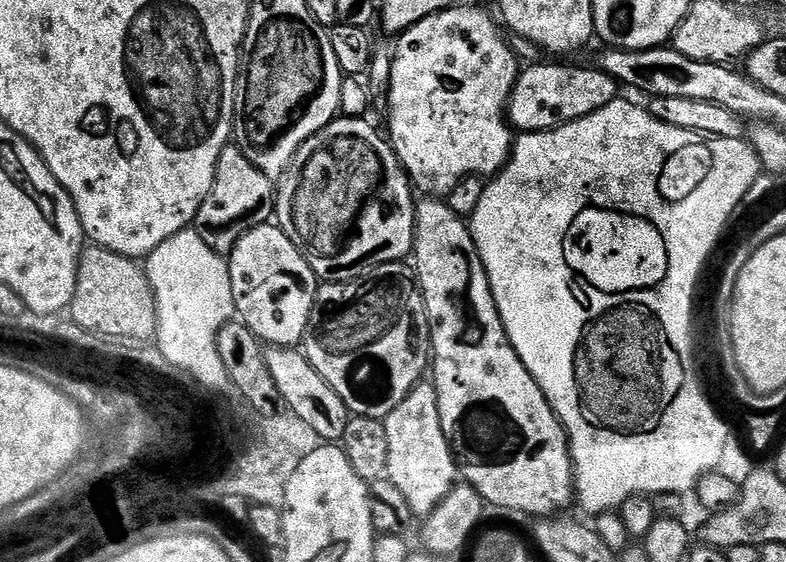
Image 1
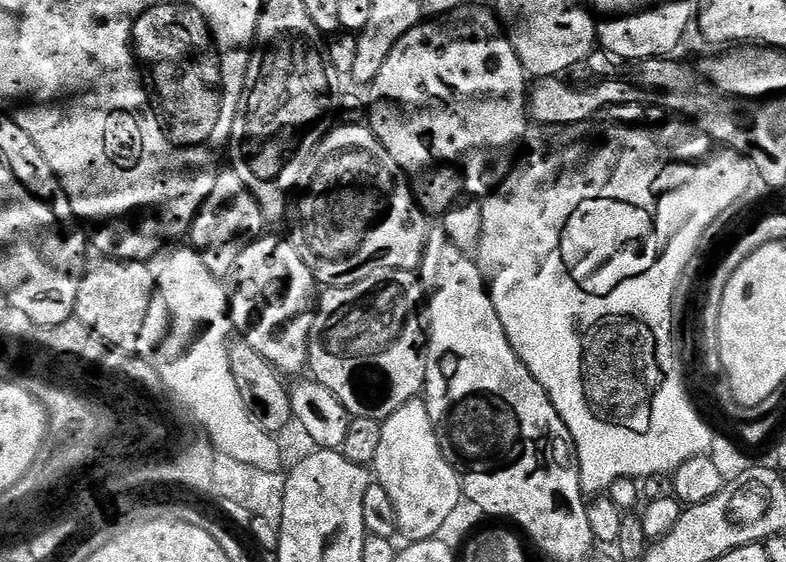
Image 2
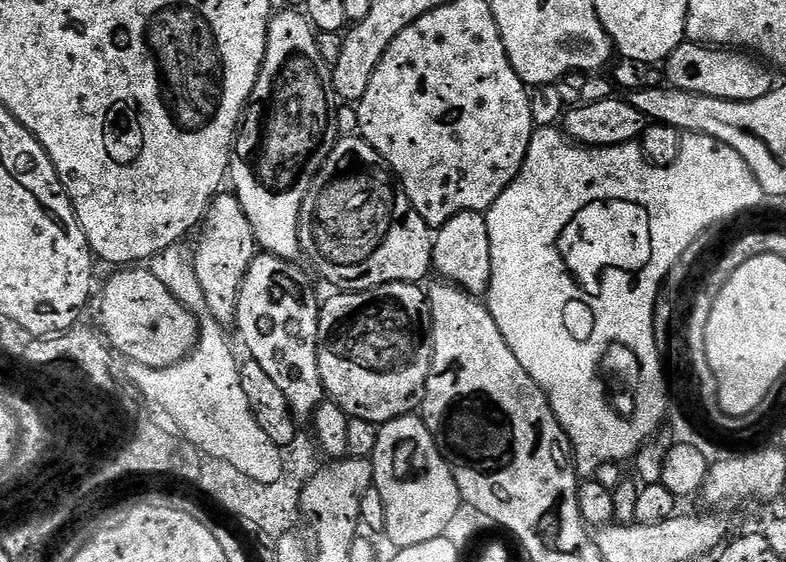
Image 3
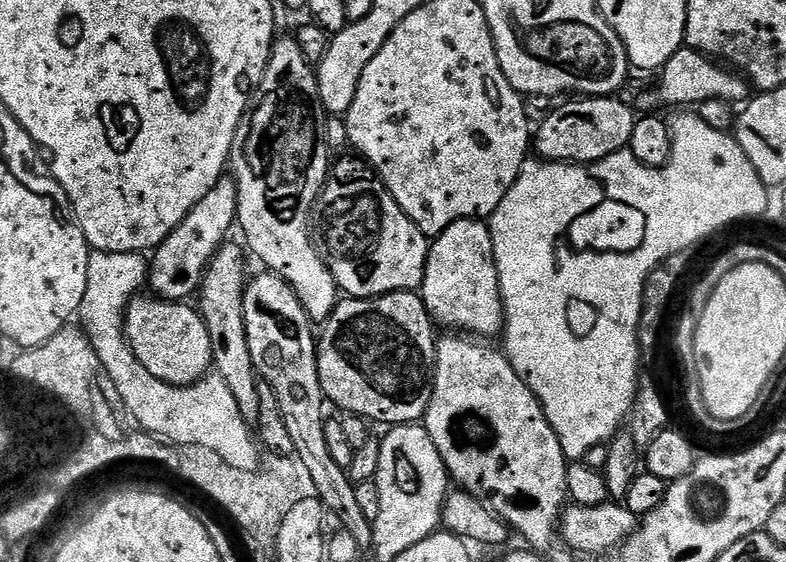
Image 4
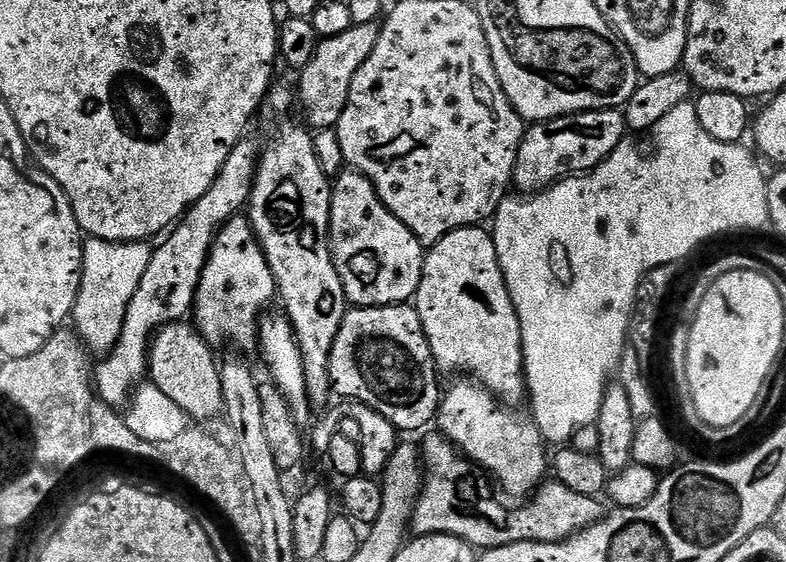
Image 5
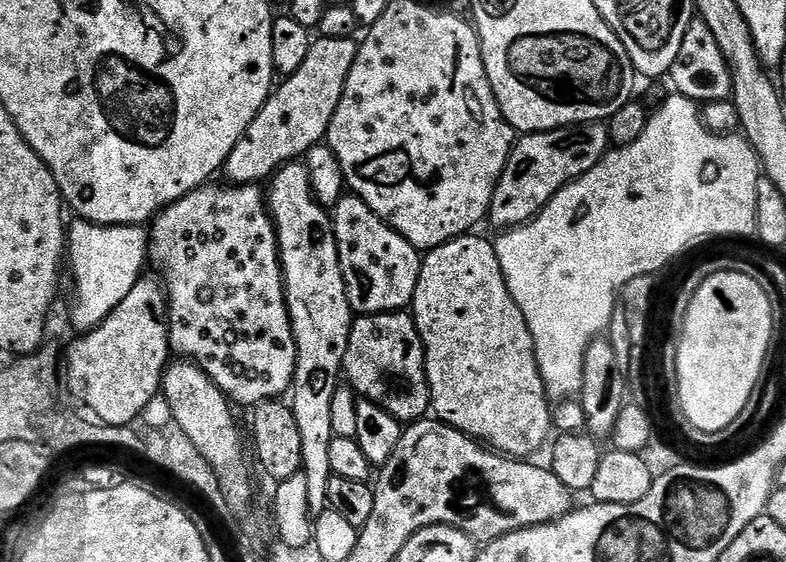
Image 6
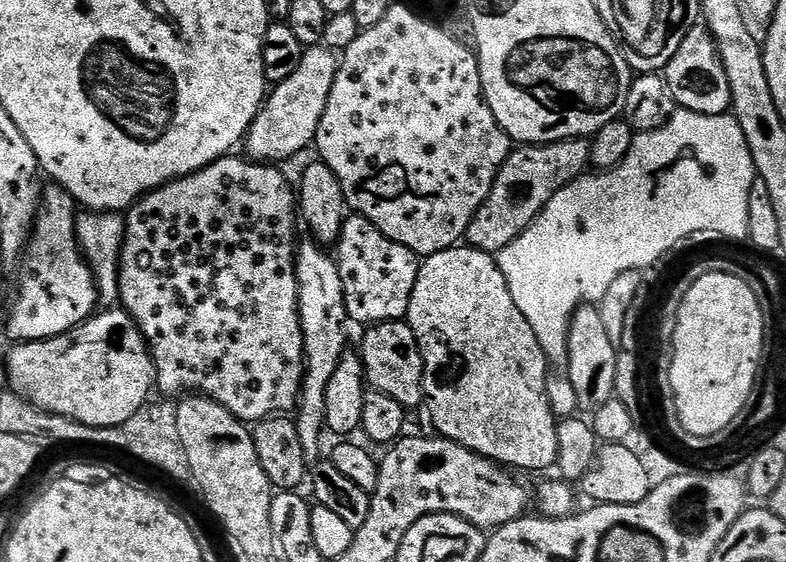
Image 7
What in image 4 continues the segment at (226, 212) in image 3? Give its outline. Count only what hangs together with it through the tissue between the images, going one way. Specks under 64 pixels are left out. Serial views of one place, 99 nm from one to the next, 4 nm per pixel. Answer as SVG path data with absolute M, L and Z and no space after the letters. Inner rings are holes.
M225 242L216 251L216 257L210 262L198 293L198 311L204 317L206 330L210 330L210 346L215 373L225 379L230 386L238 407L248 422L260 418L261 379L256 375L254 358L250 358L250 342L246 342L246 318L244 317L244 256L246 252L239 243Z

